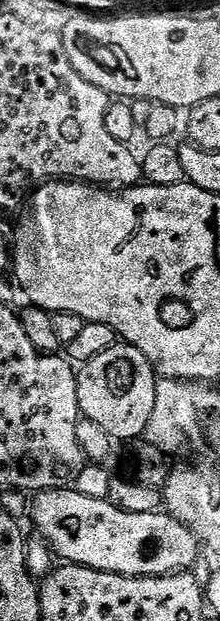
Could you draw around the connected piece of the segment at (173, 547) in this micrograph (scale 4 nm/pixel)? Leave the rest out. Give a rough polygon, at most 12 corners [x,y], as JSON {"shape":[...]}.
{"shape":[[77,487],[33,521],[62,562],[128,577],[184,573],[197,534]]}

